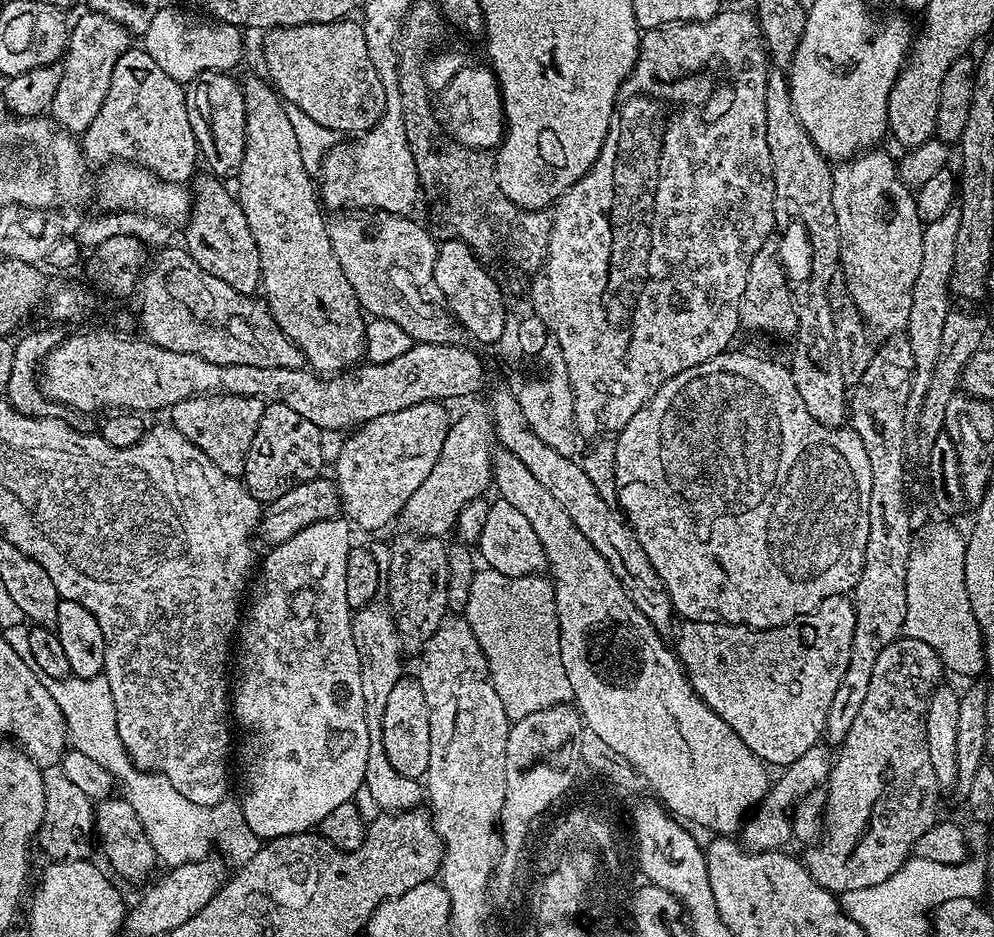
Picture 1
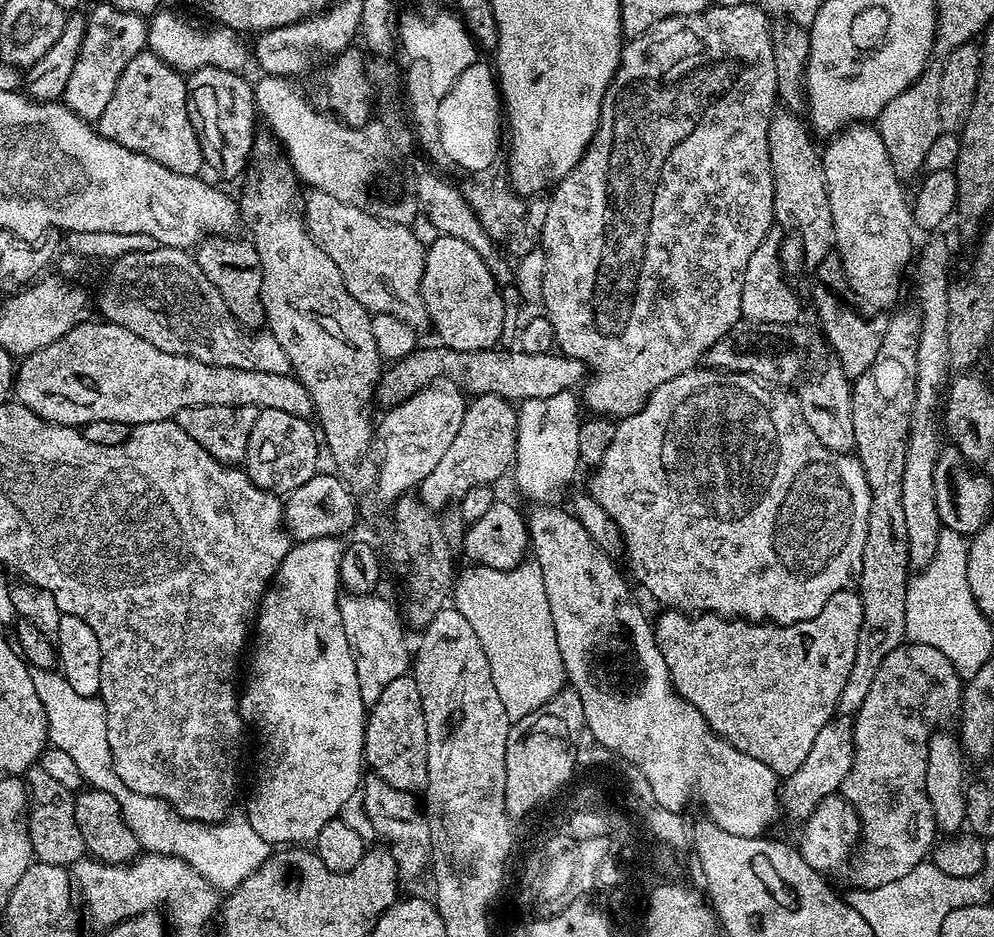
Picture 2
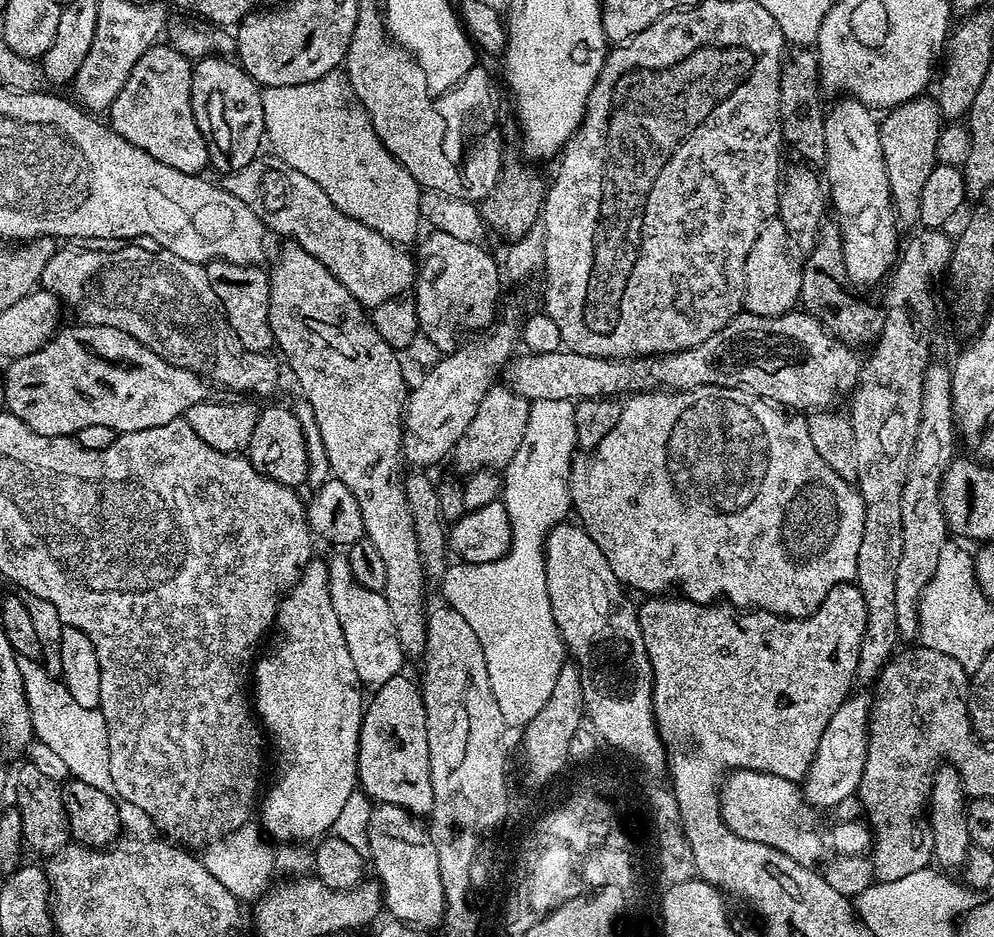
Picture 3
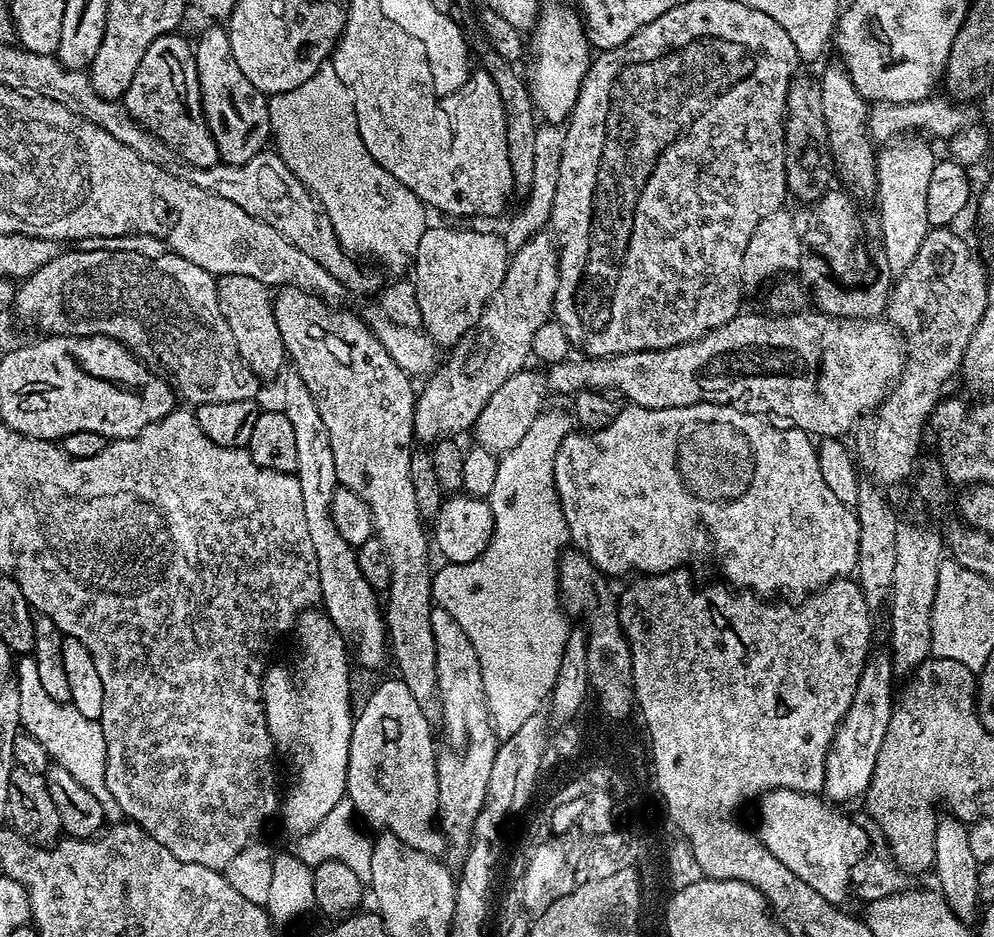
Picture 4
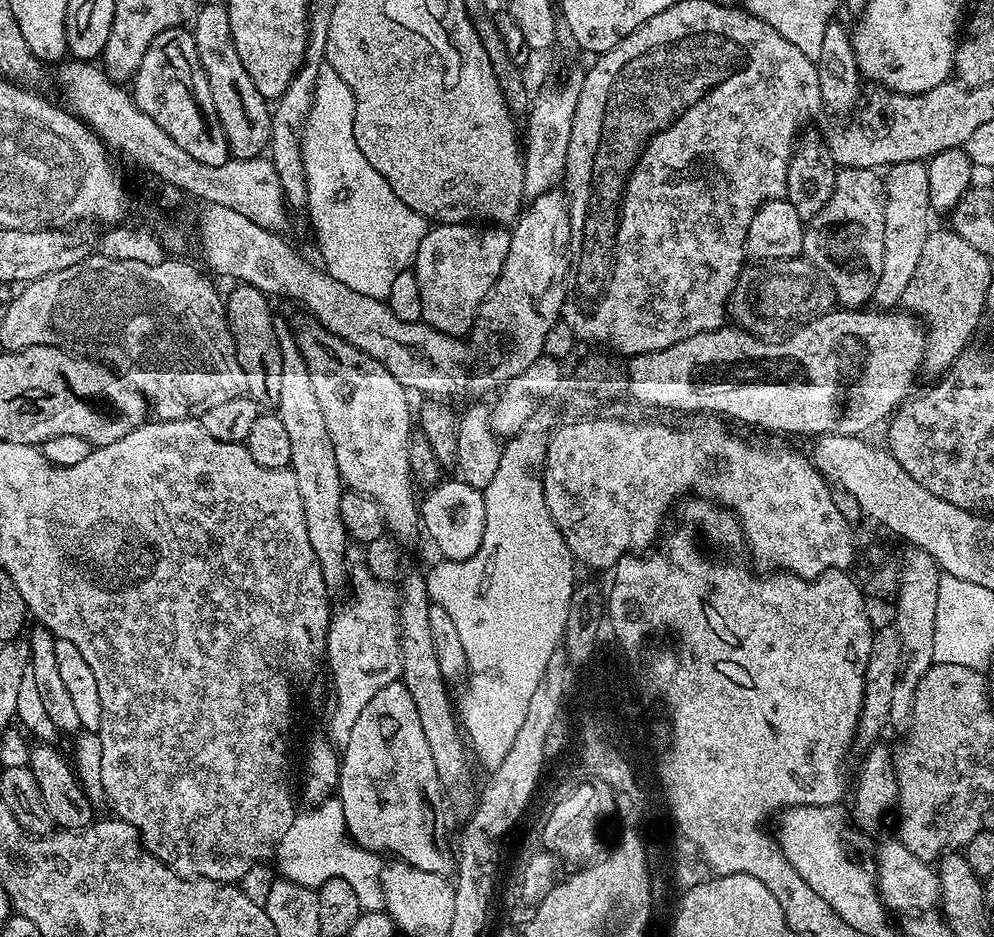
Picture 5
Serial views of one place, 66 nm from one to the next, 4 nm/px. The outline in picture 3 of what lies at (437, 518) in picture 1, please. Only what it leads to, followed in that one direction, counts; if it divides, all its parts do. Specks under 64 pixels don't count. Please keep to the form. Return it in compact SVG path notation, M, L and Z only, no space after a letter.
M493 385L478 406L473 421L453 448L452 463L454 462L455 468L463 474L471 474L482 468L500 470L507 467L517 453L518 446L524 443L529 406L530 402L524 396L507 385Z

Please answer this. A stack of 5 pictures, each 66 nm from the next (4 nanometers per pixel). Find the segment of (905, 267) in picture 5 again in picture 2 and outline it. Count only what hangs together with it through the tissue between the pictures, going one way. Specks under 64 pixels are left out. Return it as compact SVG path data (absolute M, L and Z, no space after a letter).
M929 63L922 75L911 84L898 98L890 98L878 117L878 127L882 142L886 142L886 150L890 154L890 162L900 175L901 181L908 182L911 176L921 175L926 154L934 138L942 135L940 119L938 118L938 97L942 87L940 64Z

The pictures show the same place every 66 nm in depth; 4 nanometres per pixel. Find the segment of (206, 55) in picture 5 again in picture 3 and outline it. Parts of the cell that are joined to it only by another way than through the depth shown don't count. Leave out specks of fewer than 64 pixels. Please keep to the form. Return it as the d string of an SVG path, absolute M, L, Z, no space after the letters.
M227 55L203 56L192 65L192 81L190 82L190 98L194 118L204 135L208 147L208 158L211 167L217 168L220 174L237 172L242 166L250 166L257 159L260 143L265 143L264 115L262 114L262 89L246 70L240 67L235 59Z

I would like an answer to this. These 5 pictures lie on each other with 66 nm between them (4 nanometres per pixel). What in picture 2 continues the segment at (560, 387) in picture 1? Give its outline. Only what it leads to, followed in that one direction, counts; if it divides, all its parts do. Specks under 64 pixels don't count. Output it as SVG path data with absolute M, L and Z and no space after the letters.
M575 391L550 394L548 398L519 401L516 428L514 473L516 484L534 502L548 502L552 495L581 467L578 432L582 404Z

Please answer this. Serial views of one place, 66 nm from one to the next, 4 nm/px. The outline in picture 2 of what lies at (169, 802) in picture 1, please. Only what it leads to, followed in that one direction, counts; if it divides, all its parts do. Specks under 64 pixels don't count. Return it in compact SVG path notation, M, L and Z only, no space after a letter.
M32 668L31 678L34 690L46 710L51 745L70 755L83 781L117 798L123 820L134 831L134 836L145 853L160 853L186 861L220 892L236 889L254 870L260 868L262 862L268 860L272 846L255 833L243 809L233 809L226 819L206 824L180 816L168 801L130 790L114 770L107 735L105 704L99 697L78 694L74 686L66 681L63 673L55 669L48 671Z

